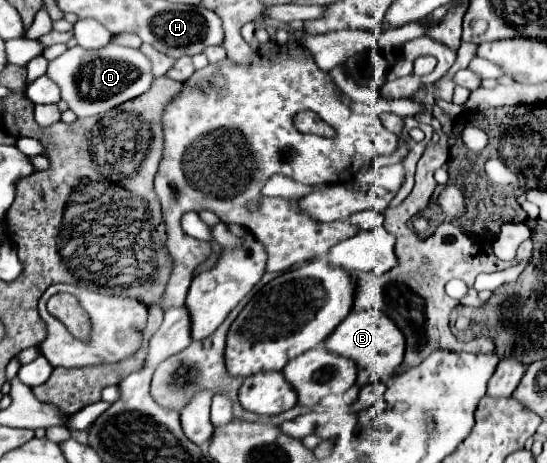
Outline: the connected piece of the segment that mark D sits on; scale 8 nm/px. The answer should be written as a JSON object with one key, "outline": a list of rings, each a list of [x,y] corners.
{"outline":[[[115,43],[95,51],[87,51],[79,45],[67,49],[49,63],[47,75],[61,87],[61,97],[67,101],[69,109],[77,113],[77,117],[91,117],[109,111],[119,103],[149,91],[155,79],[151,71],[151,59],[141,49],[121,47]]]}

